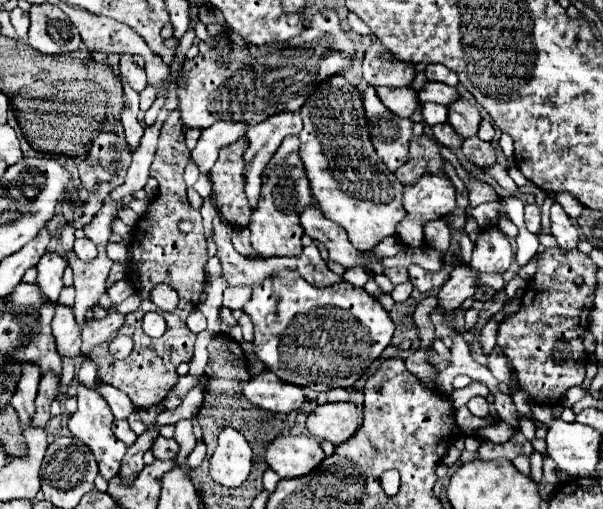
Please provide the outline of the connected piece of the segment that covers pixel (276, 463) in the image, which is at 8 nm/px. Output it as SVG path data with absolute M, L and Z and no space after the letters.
M277 436L265 448L265 462L279 478L309 474L325 458L319 442L307 436Z

